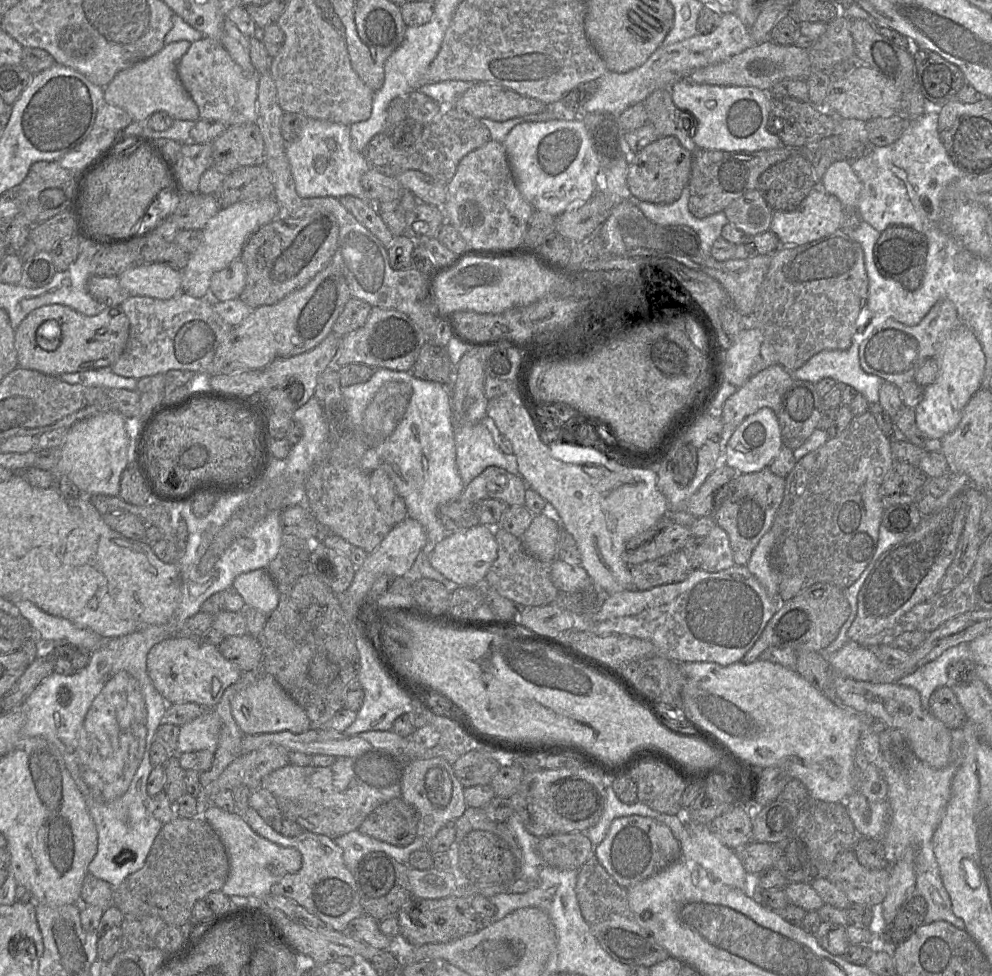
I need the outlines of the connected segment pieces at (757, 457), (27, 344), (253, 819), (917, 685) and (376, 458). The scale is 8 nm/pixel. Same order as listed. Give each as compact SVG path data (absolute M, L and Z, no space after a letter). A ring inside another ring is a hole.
M763 407L754 414L748 416L736 427L728 441L723 461L738 473L755 473L768 468L782 448L781 429L775 412Z
M61 304L41 306L15 330L18 367L50 376L112 367L126 347L129 329L129 319L121 306L106 307L95 316L85 316Z
M245 786L235 787L232 791L235 812L263 838L282 847L297 849L302 855L302 866L296 873L284 875L276 882L271 893L290 898L317 916L327 927L346 932L348 924L364 914L354 875L346 867L343 850L325 835L304 831L294 837L283 836L275 831L249 804L251 790Z
M960 643L948 648L938 658L899 679L896 683L917 690L923 708L928 709L929 699L933 692L947 685L948 667L952 663L964 661L970 661L969 643Z
M377 368L368 381L342 387L341 392L349 410L353 433L351 461L369 474L377 469L385 471L393 481L397 493L405 501L408 517L418 521L426 531L426 545L416 557L410 572L404 577L409 578L411 582L415 579L429 578L442 583L450 592L454 591L460 585L445 578L429 562L429 555L436 544L448 534L438 516L438 509L457 500L464 487L489 466L497 466L514 475L520 475L515 455L502 452L482 422L456 425L453 434L449 389L438 382L419 379L409 371Z

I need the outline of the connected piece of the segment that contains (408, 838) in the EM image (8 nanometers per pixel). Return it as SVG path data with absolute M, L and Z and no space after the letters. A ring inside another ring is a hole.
M397 797L375 808L358 830L390 845L405 847L417 837L418 821L417 809Z

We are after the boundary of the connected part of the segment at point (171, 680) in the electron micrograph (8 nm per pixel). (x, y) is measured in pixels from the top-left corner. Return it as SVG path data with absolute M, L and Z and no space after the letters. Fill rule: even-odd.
M172 636L154 645L147 654L146 666L153 687L166 703L169 705L195 703L204 709L214 709L225 690L238 682L243 673L222 655L217 646L205 643L202 638L181 636Z

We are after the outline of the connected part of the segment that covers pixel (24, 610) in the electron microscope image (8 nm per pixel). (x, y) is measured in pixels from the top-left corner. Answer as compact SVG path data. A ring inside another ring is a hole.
M28 600L13 603L30 624L35 637L45 644L66 641L77 648L92 652L107 641L94 631L79 627L65 618L51 615Z

